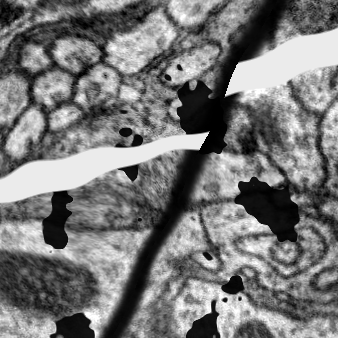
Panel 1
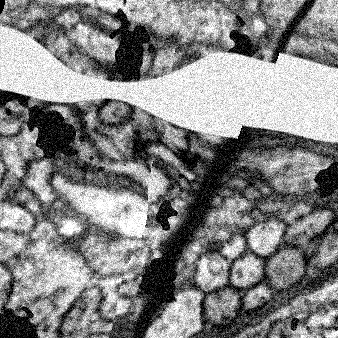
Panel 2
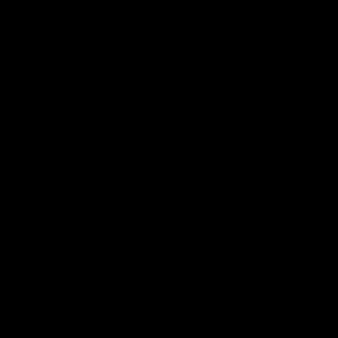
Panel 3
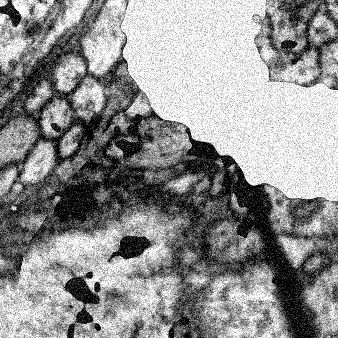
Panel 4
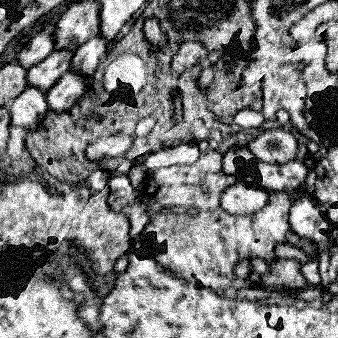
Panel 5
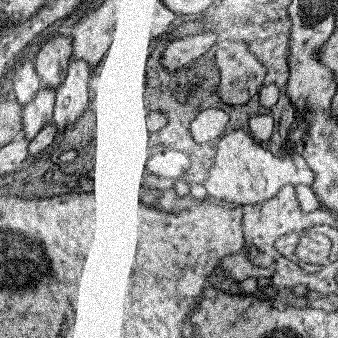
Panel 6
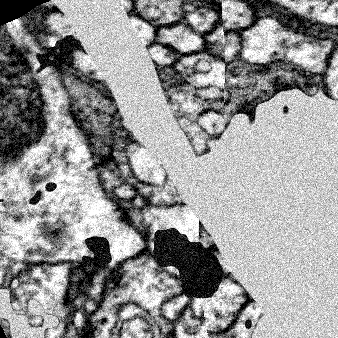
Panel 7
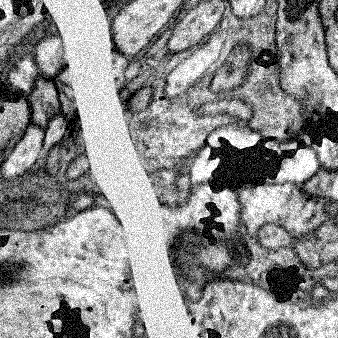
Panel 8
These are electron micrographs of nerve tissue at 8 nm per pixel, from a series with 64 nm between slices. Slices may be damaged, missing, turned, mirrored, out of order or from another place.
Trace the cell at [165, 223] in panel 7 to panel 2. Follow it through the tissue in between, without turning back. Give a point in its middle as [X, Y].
[135, 215]

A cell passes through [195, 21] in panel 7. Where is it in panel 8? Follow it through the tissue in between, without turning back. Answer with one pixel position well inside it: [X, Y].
[22, 77]

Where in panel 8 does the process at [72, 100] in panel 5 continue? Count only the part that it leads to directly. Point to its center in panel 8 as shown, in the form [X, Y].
[57, 129]

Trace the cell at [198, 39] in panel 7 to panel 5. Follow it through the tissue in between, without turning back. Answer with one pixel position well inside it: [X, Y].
[44, 75]

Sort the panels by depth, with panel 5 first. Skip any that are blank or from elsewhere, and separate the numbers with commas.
5, 2, 4, 8, 1, 6, 7

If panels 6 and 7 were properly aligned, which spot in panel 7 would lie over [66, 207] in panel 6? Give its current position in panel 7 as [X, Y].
[77, 145]

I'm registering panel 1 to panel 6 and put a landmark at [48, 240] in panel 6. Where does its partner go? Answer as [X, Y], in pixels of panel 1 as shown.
[110, 272]

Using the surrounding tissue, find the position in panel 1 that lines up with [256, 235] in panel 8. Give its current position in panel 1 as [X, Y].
[225, 245]

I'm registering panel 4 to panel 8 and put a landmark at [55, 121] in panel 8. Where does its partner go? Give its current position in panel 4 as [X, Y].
[66, 141]

